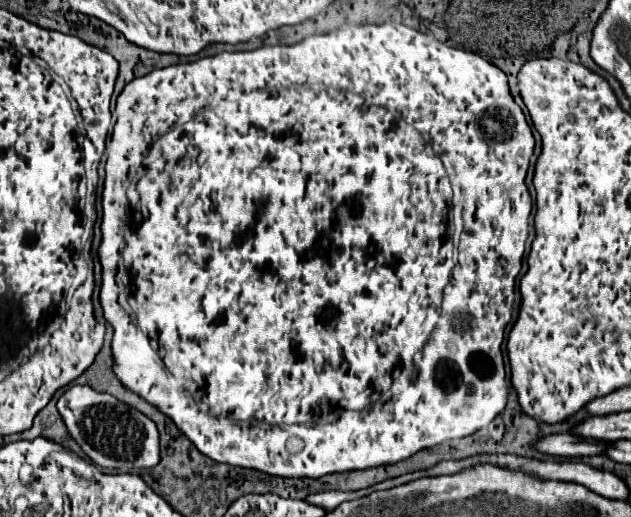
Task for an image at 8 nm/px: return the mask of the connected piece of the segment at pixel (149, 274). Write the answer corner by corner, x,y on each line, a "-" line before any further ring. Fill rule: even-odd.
402,23
342,25
330,33
306,37
294,45
264,45
254,51
236,53
224,51
214,57
178,63
136,77
118,95
116,117
107,147
106,179
102,191
102,209
106,211
100,227
102,243
98,247
102,266
100,307
104,319
114,325
112,357
116,359
112,359
112,371
124,389
136,393
170,417
202,455
216,463
256,469
268,475
320,479
328,473
392,465
408,459
420,449
468,437
494,421
506,407
508,385
500,345
504,341
504,327
512,319
514,281
522,269
524,245
528,239
532,199
524,179
534,151
534,137
522,109
514,103
508,91
508,77
496,65
482,55
448,47
436,37
-
178,107
190,109
182,115
186,119
180,119
176,113
-
434,143
440,147
444,161
452,163
454,170
444,169
-
451,175
460,179
458,185
464,195
464,231
461,202
454,201
451,207
455,228
451,240
455,250
458,247
456,269
452,257
446,257
444,237
446,213
452,199
452,185
448,181
-
120,272
126,272
122,281
130,283
130,317
144,335
132,331
128,313
117,300
121,289
116,276
-
130,333
134,333
134,339
136,333
140,335
140,345
132,345
132,351
128,349
-
290,437
302,441
298,453
288,449

